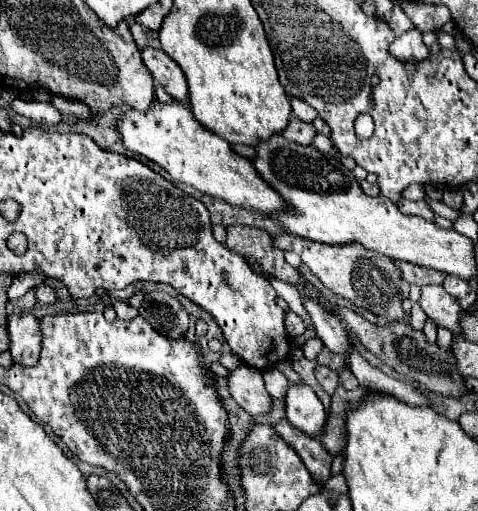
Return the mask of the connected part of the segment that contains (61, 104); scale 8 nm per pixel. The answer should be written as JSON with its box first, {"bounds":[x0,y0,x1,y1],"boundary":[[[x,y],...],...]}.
{"bounds":[52,97,90,121],"boundary":[[[52,97],[52,105],[54,105],[60,113],[66,113],[66,115],[78,115],[78,117],[90,121],[90,109],[88,109],[86,103],[80,103],[80,101],[68,101],[68,99],[64,99],[64,97]]]}

